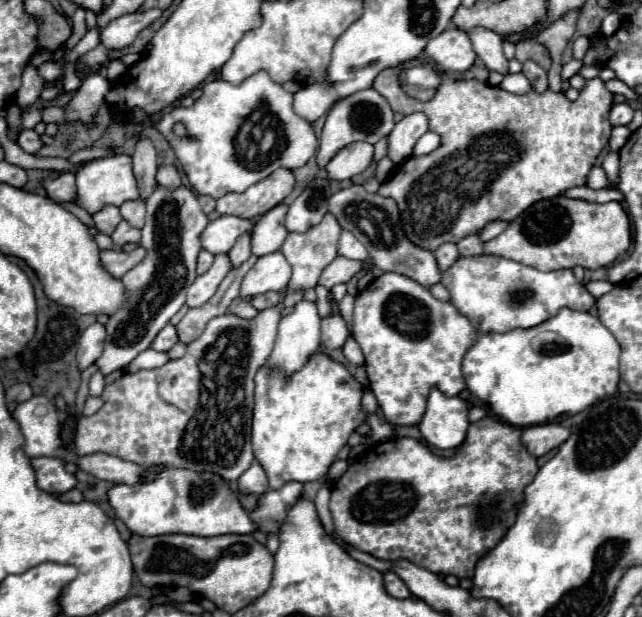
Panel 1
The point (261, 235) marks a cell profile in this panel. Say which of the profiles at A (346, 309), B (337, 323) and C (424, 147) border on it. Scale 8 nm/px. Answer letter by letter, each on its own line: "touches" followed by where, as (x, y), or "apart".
A: apart
B: apart
C: apart

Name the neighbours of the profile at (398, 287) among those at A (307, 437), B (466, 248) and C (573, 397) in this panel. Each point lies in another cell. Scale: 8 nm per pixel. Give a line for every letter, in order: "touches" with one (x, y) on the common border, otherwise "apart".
A: touches (386, 419)
B: apart
C: touches (463, 358)

